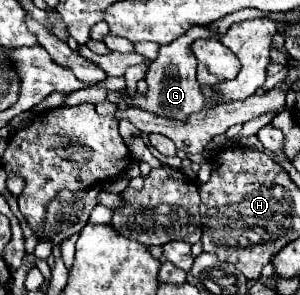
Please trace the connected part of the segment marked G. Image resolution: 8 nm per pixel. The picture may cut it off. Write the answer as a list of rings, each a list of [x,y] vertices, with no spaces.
[[[191,26],[183,36],[175,38],[167,46],[161,46],[157,58],[147,70],[147,84],[149,84],[147,98],[135,96],[133,104],[137,104],[141,110],[149,110],[177,120],[185,120],[191,112],[203,110],[203,96],[199,96],[199,82],[195,78],[197,58],[191,54],[191,44],[197,38],[219,38],[219,32],[211,30],[209,26]]]

